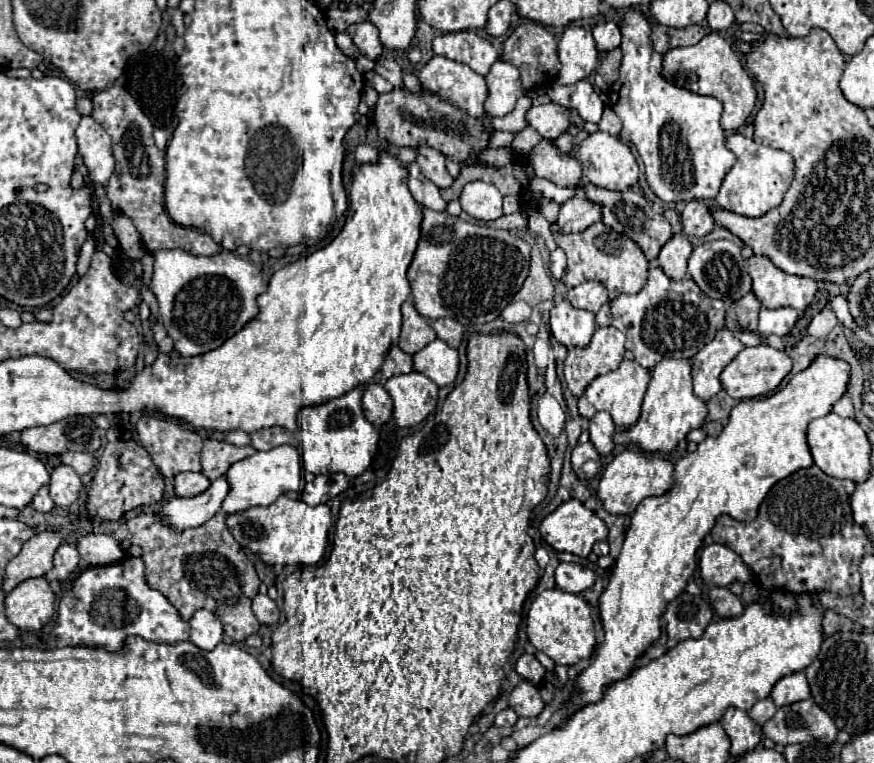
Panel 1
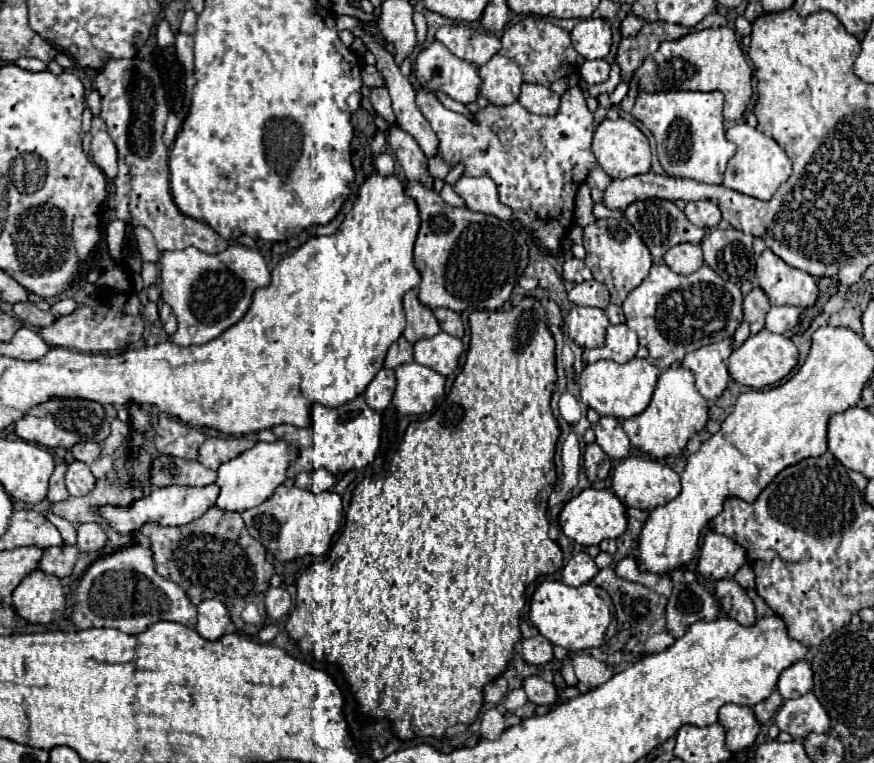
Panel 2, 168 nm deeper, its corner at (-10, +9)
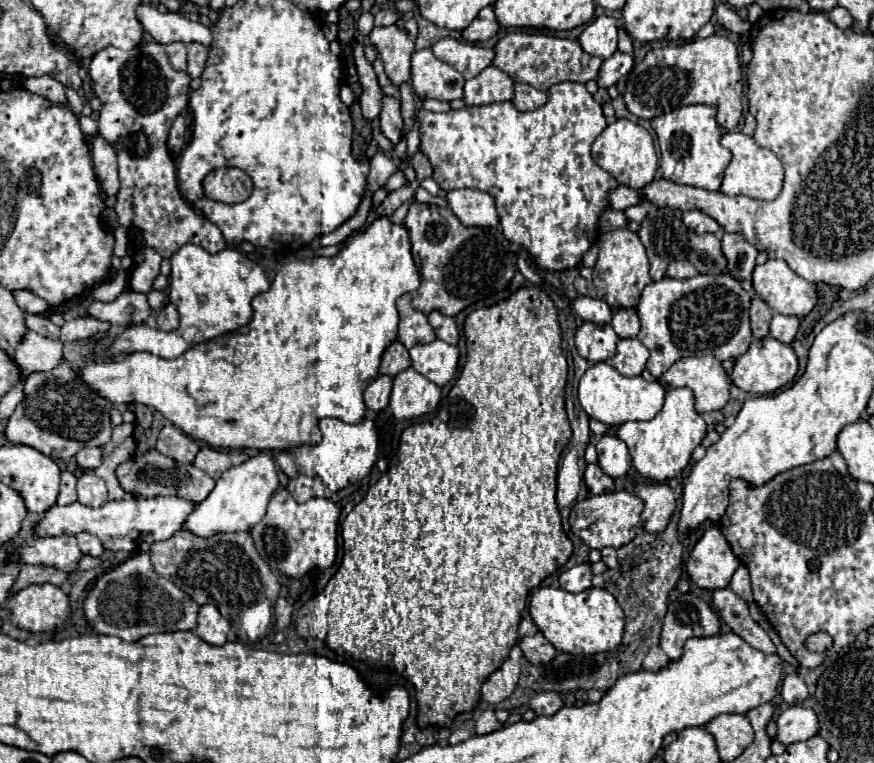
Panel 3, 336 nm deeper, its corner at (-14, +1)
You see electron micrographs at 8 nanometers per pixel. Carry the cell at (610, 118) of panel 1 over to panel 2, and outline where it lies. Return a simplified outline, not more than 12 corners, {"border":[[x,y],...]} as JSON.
{"border":[[732,28],[660,44],[632,74],[640,92],[718,90],[724,120],[742,118],[752,68]]}

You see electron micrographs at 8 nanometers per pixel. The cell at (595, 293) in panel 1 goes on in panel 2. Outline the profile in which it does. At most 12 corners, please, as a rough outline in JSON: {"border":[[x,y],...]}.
{"border":[[590,280],[576,284],[568,300],[578,306],[606,308],[610,292]]}

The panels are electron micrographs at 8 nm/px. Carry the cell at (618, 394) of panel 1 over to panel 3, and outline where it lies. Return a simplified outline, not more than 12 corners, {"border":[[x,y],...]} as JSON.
{"border":[[606,362],[580,378],[578,400],[606,426],[650,420],[658,380],[622,376]]}

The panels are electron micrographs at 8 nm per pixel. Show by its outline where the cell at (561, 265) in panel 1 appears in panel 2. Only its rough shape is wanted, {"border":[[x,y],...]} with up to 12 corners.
{"border":[[568,258],[564,262],[564,280],[586,282],[592,272],[584,260]]}

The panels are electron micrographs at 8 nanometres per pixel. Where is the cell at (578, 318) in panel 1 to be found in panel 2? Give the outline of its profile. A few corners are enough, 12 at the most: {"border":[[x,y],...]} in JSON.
{"border":[[574,306],[568,336],[580,348],[604,344],[608,316]]}

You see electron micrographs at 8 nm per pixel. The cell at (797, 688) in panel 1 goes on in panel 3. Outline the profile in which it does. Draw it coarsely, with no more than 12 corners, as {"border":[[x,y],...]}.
{"border":[[798,672],[784,676],[780,694],[786,704],[802,704],[808,686]]}

